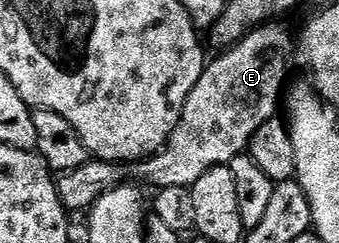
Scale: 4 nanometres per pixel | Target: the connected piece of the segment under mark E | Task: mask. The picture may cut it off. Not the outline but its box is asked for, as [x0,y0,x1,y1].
[56,24,295,211]

